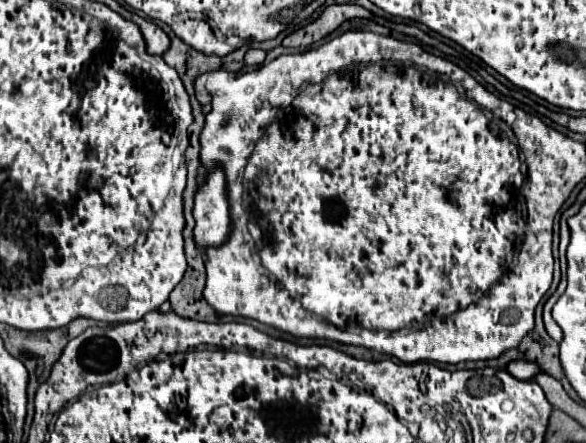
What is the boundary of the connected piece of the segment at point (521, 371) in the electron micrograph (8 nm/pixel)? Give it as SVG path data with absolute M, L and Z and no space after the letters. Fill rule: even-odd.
M513 360L507 364L509 374L513 374L519 380L533 380L541 370L535 366L535 362L523 362L523 360Z

